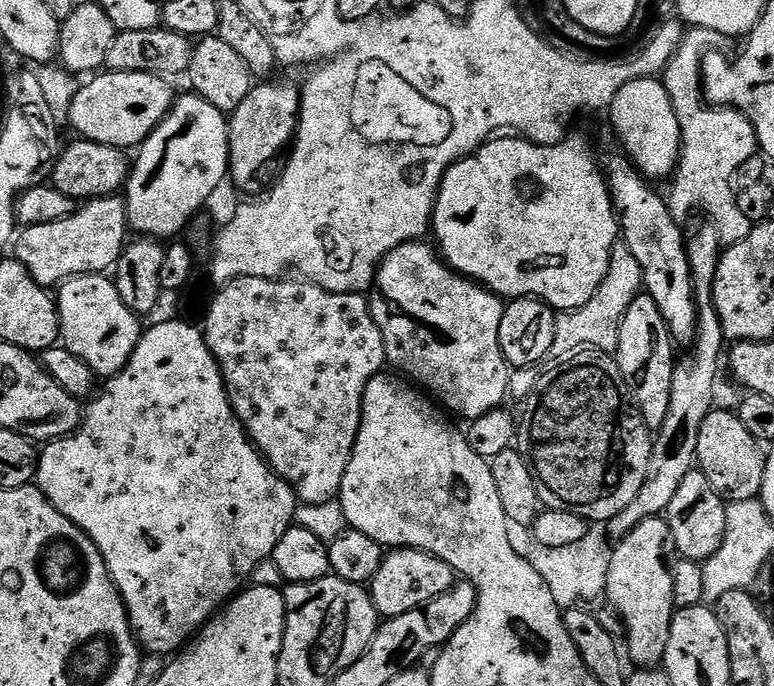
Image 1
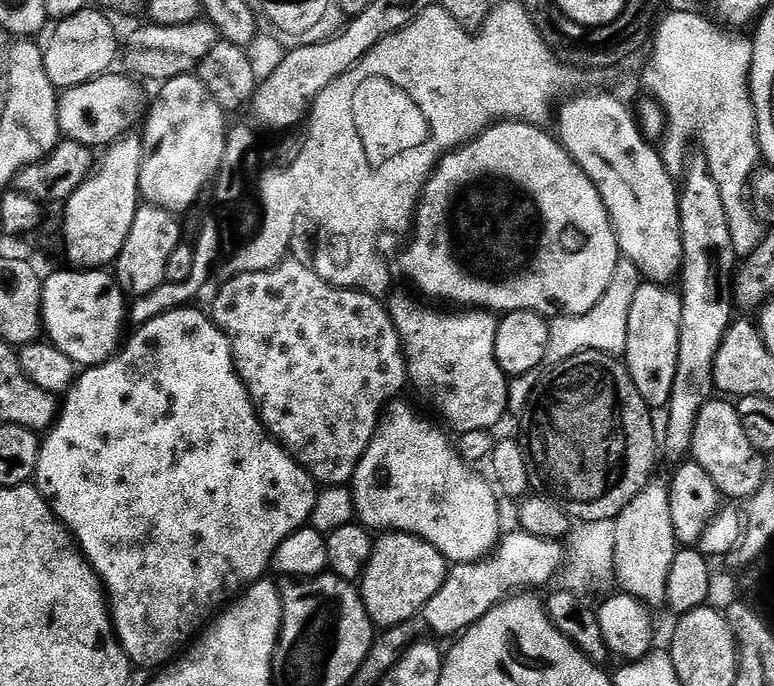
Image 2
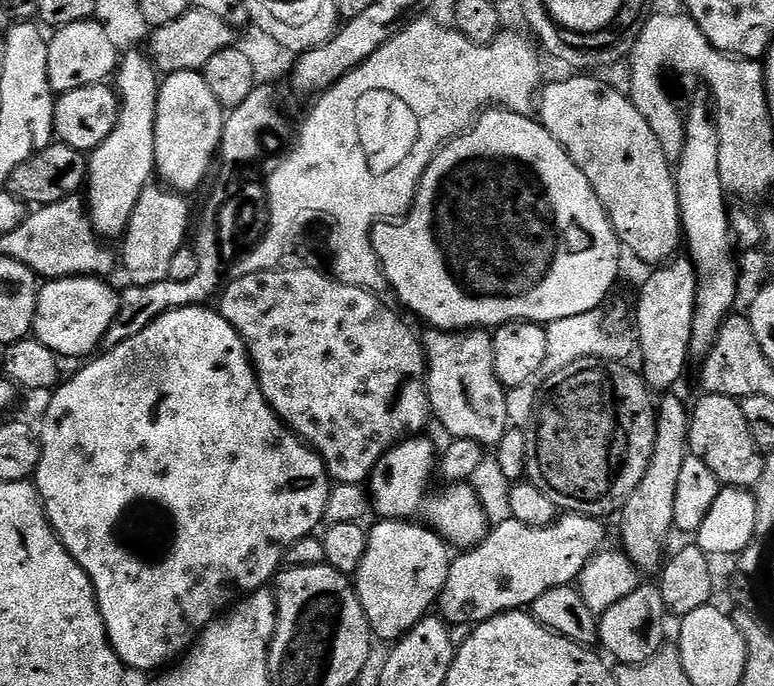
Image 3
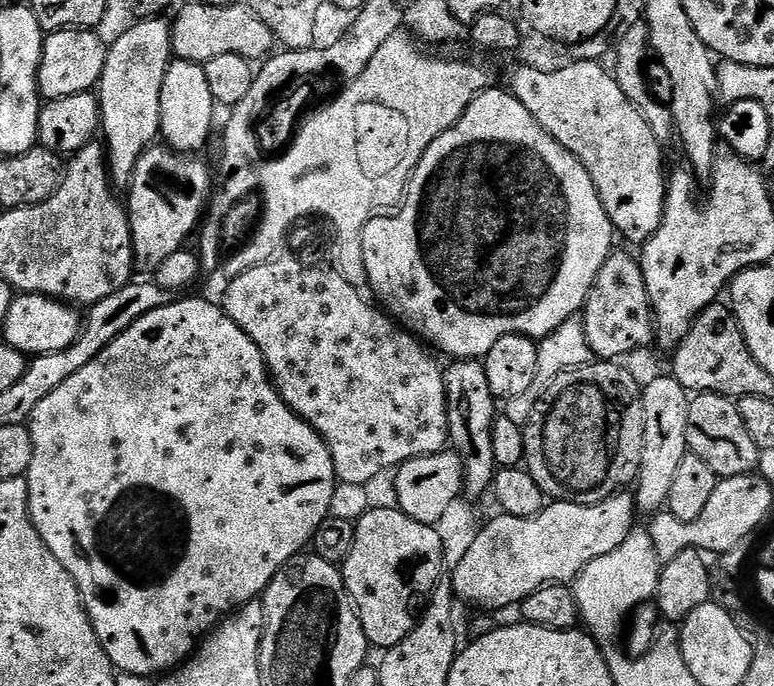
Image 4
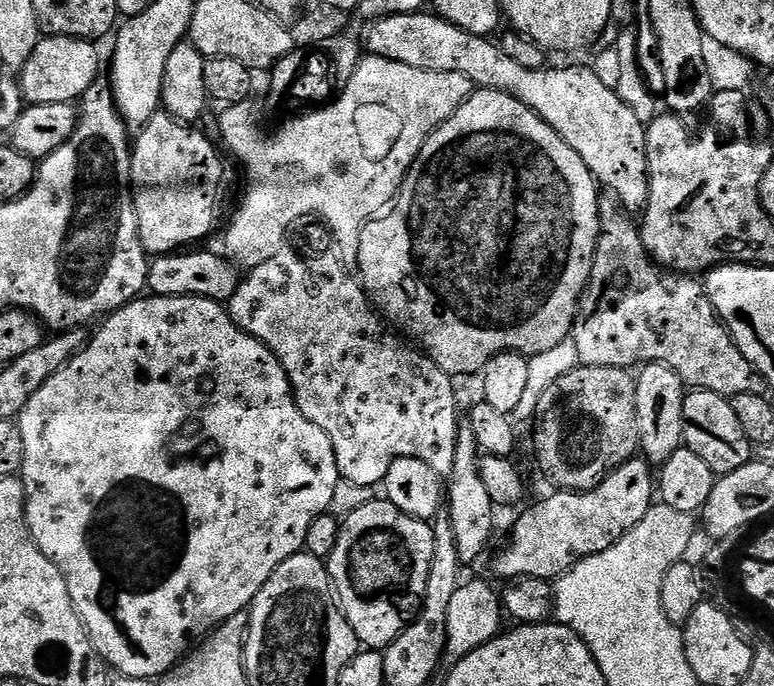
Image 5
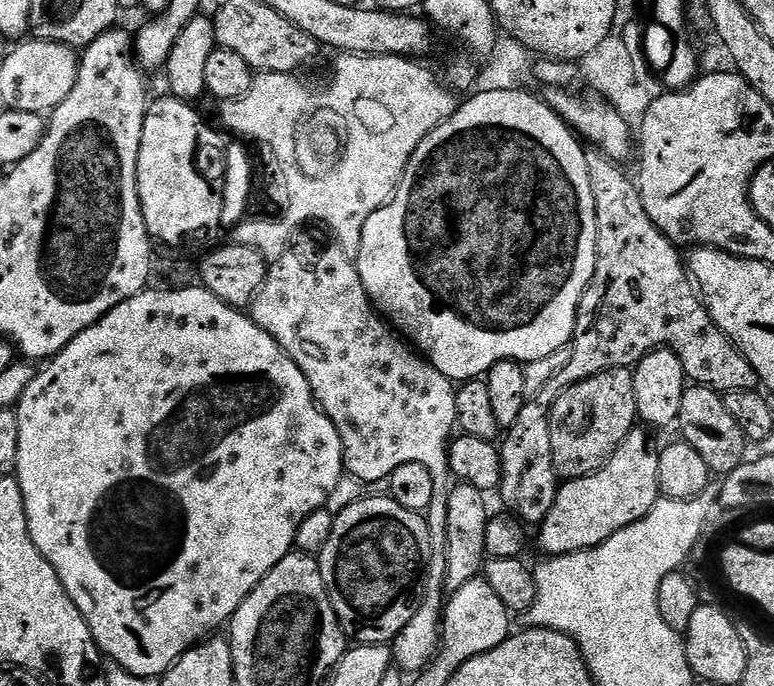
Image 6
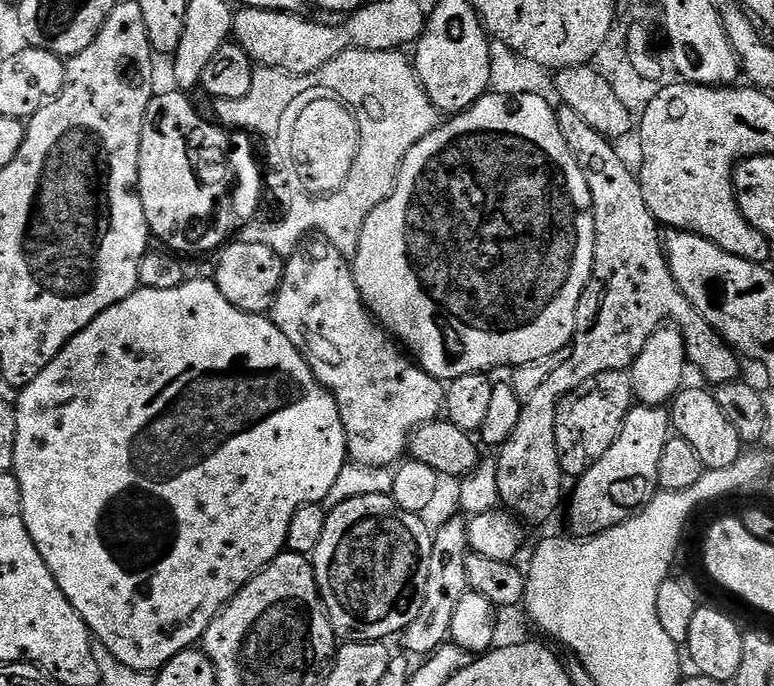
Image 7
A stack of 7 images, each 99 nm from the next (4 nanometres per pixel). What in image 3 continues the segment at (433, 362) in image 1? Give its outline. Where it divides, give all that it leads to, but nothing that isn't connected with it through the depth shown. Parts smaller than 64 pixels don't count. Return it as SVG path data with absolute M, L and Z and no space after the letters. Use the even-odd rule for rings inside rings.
M484 330L463 332L425 331L422 336L426 361L426 383L428 385L428 407L431 415L457 440L472 440L481 446L494 446L509 430L506 402L508 393L496 377L492 358L492 337Z

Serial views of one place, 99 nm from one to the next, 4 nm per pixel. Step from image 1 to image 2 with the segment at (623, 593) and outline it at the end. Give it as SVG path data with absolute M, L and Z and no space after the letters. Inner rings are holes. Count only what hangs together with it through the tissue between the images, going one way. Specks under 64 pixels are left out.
M649 483L647 488L643 488L622 510L622 514L615 519L617 526L617 537L615 539L614 562L615 566L615 583L625 593L633 596L634 599L640 600L645 606L658 606L664 604L666 598L666 578L670 574L670 565L673 564L674 558L678 551L678 541L674 534L674 522L670 518L670 498L668 497L668 488L665 485Z

